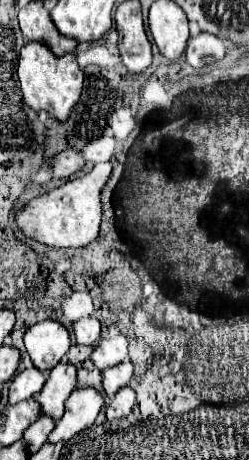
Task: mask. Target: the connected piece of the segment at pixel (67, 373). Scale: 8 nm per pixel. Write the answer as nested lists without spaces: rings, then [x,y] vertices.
[[[69,363],[55,365],[49,371],[49,377],[41,393],[35,395],[35,401],[41,405],[41,413],[51,417],[53,421],[59,421],[63,417],[65,399],[71,395],[75,385],[77,385],[77,369]]]

